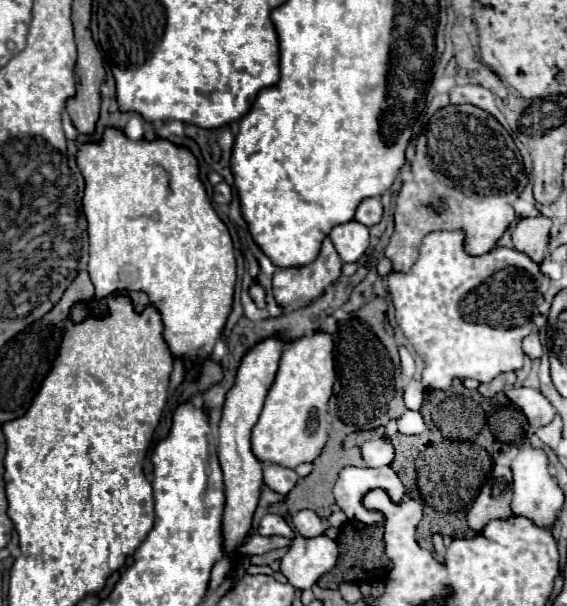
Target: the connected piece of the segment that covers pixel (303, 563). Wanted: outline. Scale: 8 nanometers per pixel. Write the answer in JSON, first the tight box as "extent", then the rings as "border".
{"extent":[281,528,337,590],"border":[[[293,528],[293,542],[287,554],[281,558],[281,572],[287,576],[289,584],[299,590],[311,588],[319,576],[329,572],[337,562],[337,542],[325,534],[315,538],[305,538]]]}

